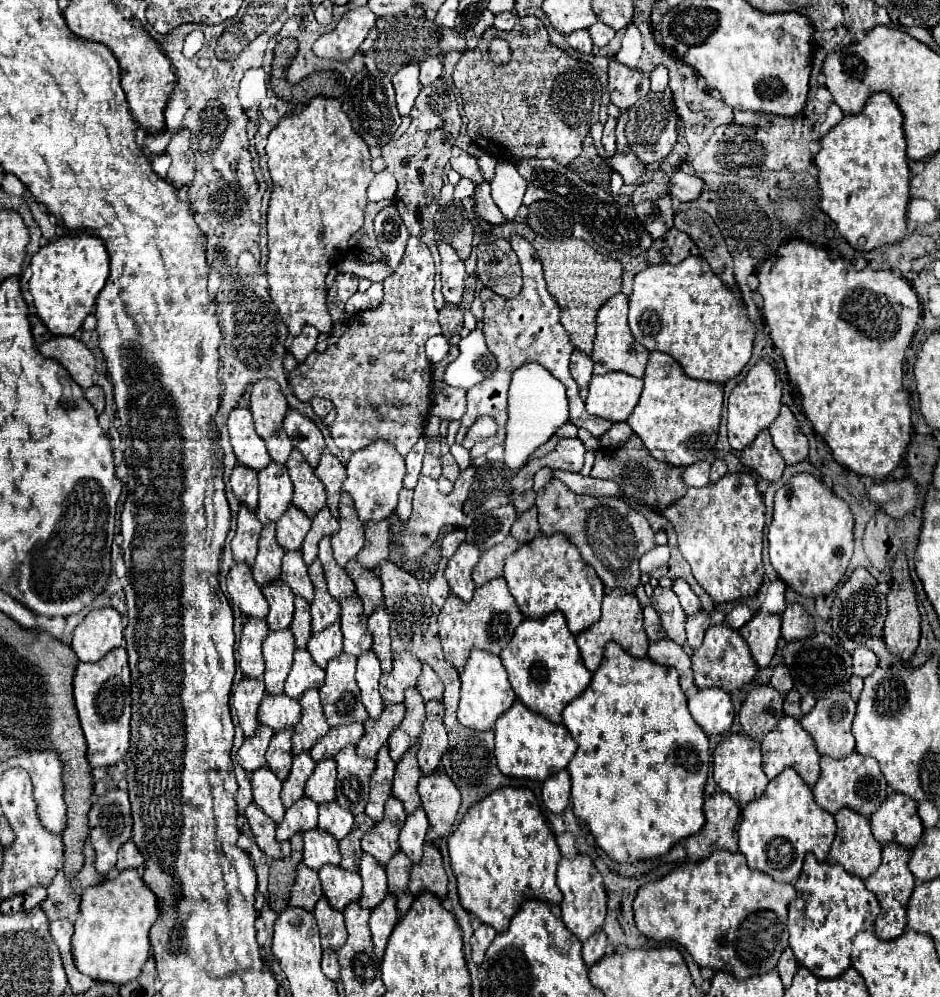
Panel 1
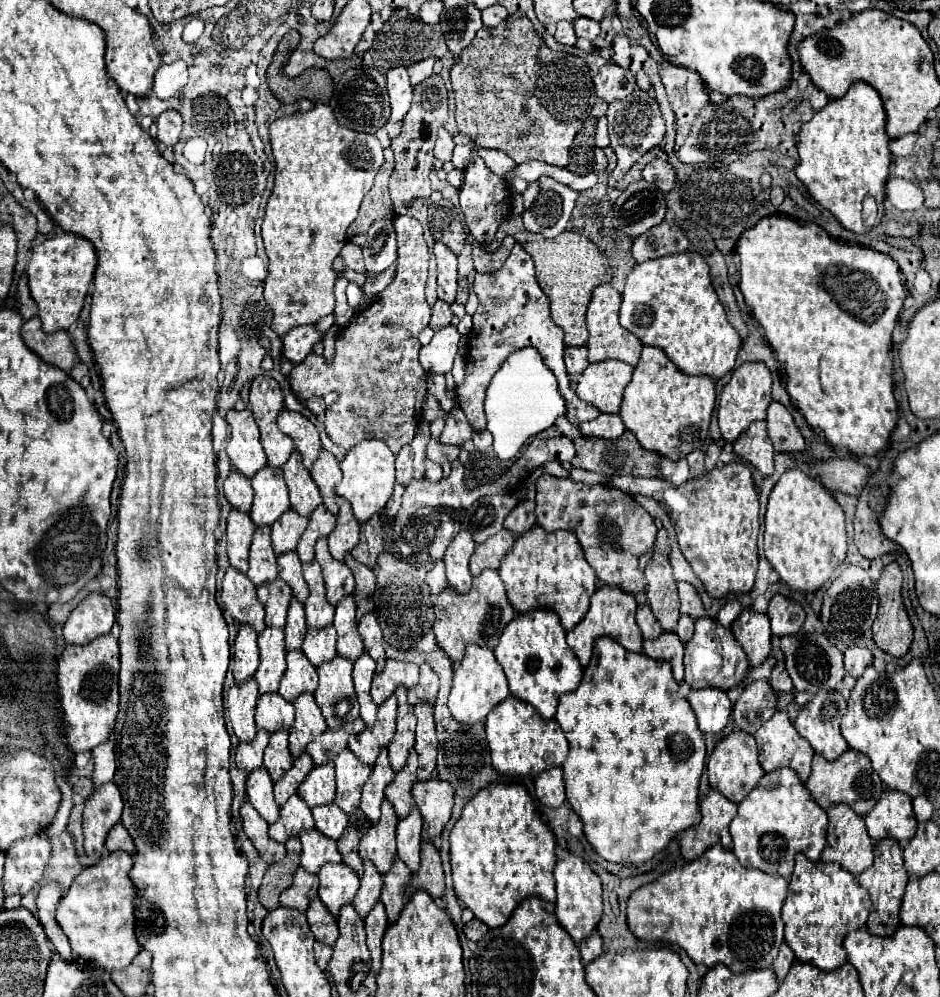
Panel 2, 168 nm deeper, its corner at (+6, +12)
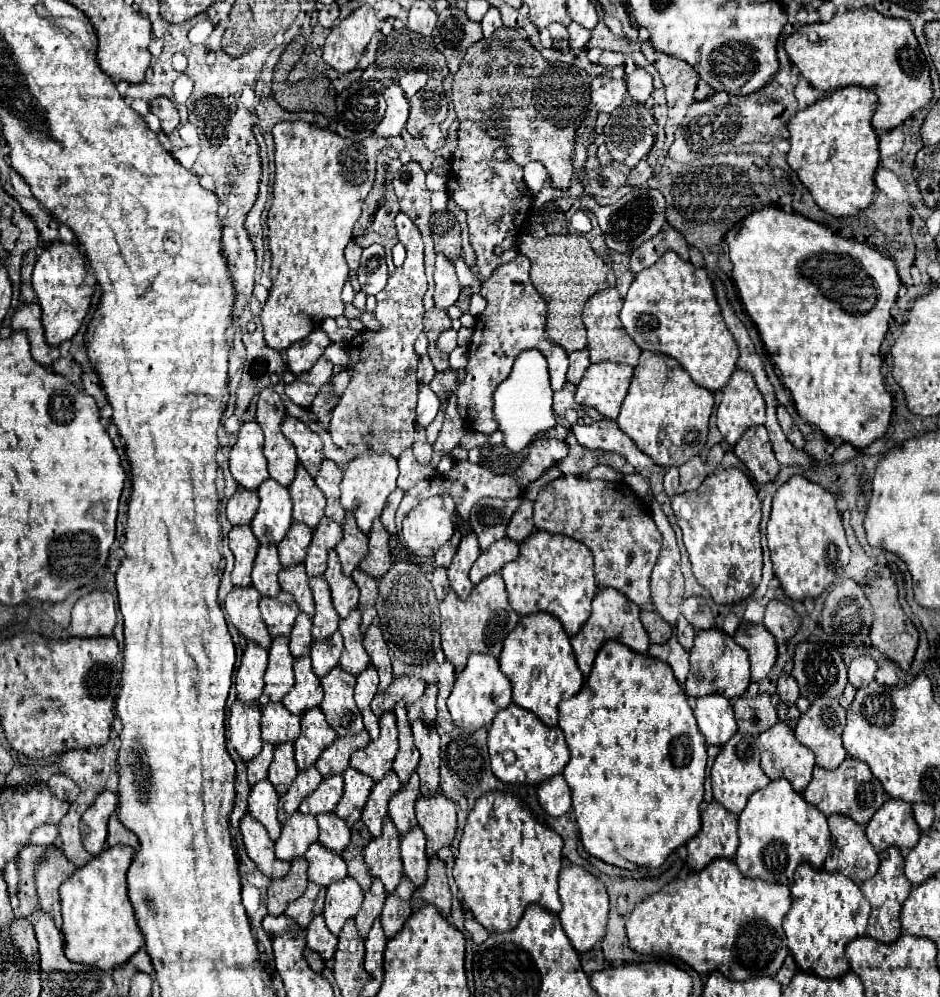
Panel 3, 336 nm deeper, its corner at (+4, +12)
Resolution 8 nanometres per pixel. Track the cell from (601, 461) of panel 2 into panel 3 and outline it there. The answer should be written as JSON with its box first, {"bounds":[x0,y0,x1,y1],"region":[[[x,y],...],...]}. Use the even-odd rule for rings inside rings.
{"bounds":[557,435,625,475],"region":[[[573,435],[567,437],[565,441],[569,445],[569,453],[563,461],[557,463],[559,471],[563,475],[569,475],[569,473],[575,473],[575,475],[581,475],[581,473],[589,473],[595,465],[609,465],[617,471],[621,471],[621,467],[625,465],[625,457],[617,455],[617,453],[607,453],[607,451],[591,451],[591,449],[585,449],[577,443],[577,439]]]}

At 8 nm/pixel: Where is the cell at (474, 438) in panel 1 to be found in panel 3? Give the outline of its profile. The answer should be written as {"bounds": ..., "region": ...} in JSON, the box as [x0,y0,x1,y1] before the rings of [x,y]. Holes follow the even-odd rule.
{"bounds":[433,399,468,451],"region":[[[451,399],[447,403],[447,409],[445,409],[445,421],[443,421],[441,433],[439,433],[437,441],[433,443],[433,451],[451,451],[451,449],[455,449],[459,445],[463,433],[468,430],[465,427],[463,419],[457,413],[457,403],[455,403],[455,399]]]}

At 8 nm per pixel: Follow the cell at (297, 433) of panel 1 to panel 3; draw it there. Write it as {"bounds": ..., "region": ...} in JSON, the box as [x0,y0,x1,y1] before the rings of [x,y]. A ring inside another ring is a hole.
{"bounds":[281,417,323,477],"region":[[[287,417],[285,423],[281,425],[281,431],[293,443],[297,457],[299,457],[299,463],[309,471],[311,477],[317,477],[321,461],[323,461],[321,437],[295,417]]]}

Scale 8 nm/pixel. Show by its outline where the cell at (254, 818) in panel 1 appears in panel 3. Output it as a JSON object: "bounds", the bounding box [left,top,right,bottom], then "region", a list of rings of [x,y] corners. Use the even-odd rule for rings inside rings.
{"bounds":[241,813,277,877],"region":[[[249,813],[241,819],[241,833],[245,841],[245,849],[249,859],[259,867],[259,871],[267,877],[273,873],[273,865],[277,861],[273,853],[273,841],[269,839],[263,825],[259,825]]]}

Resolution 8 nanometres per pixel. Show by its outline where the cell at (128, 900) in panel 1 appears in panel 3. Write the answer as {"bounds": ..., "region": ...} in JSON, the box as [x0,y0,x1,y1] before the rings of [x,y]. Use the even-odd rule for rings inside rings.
{"bounds":[61,845,145,971],"region":[[[129,845],[109,847],[87,865],[75,869],[75,873],[61,885],[61,935],[69,961],[109,971],[123,965],[145,945],[145,937],[137,925],[125,883],[133,851],[135,849]]]}

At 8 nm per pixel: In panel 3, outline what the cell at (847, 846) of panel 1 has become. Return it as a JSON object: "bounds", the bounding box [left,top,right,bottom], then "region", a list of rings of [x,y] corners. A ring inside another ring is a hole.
{"bounds":[823,815,879,885],"region":[[[831,815],[829,829],[835,841],[823,869],[843,873],[857,885],[873,877],[879,867],[879,857],[865,835],[865,827],[845,815]]]}

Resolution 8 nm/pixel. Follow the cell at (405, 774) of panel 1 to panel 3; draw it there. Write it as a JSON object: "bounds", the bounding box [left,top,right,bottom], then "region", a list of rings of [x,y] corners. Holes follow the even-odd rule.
{"bounds":[389,773,419,837],"region":[[[413,773],[409,783],[403,785],[401,791],[395,793],[393,799],[389,801],[389,817],[391,817],[391,821],[397,827],[401,837],[405,833],[409,833],[409,829],[417,827],[417,821],[415,821],[417,797],[419,797],[419,775]]]}

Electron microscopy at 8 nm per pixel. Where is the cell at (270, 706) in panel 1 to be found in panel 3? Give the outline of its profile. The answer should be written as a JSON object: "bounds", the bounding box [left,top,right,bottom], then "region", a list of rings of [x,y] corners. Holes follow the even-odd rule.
{"bounds":[261,703,299,745],"region":[[[269,703],[261,709],[261,739],[271,745],[295,741],[299,737],[299,717],[289,713],[283,703]]]}

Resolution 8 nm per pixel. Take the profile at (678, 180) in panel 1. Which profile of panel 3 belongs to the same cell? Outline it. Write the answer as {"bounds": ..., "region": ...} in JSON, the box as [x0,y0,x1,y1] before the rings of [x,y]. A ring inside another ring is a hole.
{"bounds":[627,159,653,187],"region":[[[643,159],[641,163],[637,163],[635,169],[631,169],[629,177],[627,177],[627,185],[635,187],[635,185],[643,185],[645,181],[649,181],[653,177],[653,169],[647,165],[647,161]]]}

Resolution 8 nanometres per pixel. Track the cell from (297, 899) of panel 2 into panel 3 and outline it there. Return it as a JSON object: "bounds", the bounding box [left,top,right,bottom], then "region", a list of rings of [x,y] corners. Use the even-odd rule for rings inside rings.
{"bounds":[285,883,325,929],"region":[[[309,883],[303,897],[293,901],[285,915],[291,917],[295,923],[299,923],[299,927],[307,929],[307,925],[311,923],[311,919],[319,913],[323,913],[323,905],[325,905],[325,889],[321,885],[313,885]]]}

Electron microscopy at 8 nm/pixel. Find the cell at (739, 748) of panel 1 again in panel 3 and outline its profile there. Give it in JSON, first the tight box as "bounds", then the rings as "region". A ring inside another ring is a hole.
{"bounds":[711,733,769,815],"region":[[[735,733],[727,745],[723,745],[721,753],[717,755],[713,767],[711,767],[711,787],[713,797],[717,803],[721,803],[727,811],[739,815],[745,809],[745,803],[751,793],[757,789],[763,789],[769,783],[769,777],[759,769],[759,747],[753,735],[741,735]]]}

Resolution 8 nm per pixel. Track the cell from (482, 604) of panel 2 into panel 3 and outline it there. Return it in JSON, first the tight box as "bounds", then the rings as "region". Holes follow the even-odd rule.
{"bounds":[441,575,519,671],"region":[[[489,575],[473,587],[471,595],[463,601],[453,591],[441,601],[441,643],[445,657],[455,665],[455,671],[463,671],[471,653],[487,653],[499,657],[505,637],[515,629],[519,615],[507,601],[507,591],[501,575]]]}

